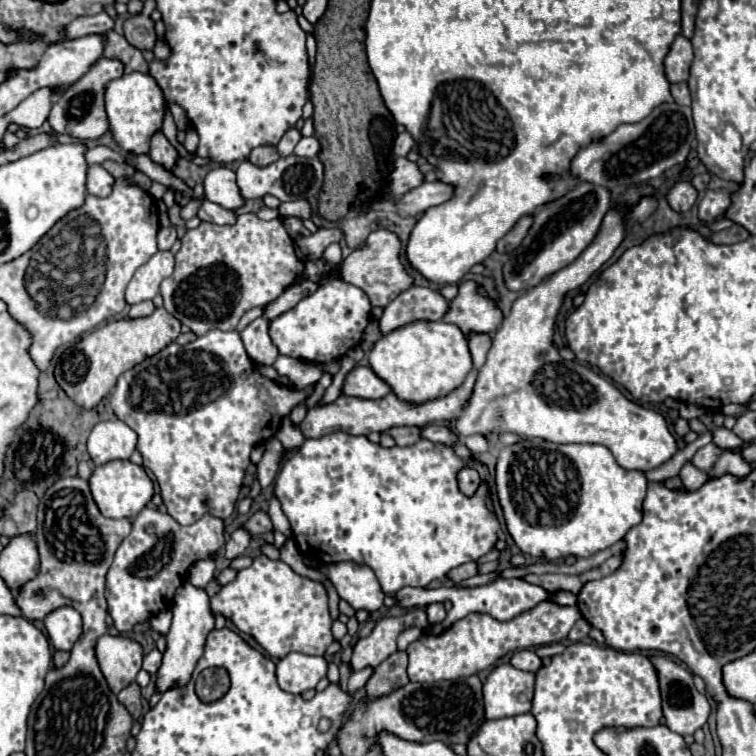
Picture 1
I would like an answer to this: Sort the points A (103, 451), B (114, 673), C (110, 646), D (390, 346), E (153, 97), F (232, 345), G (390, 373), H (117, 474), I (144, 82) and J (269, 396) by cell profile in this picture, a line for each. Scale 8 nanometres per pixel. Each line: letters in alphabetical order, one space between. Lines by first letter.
A
B C
D G
E I
F J
H

